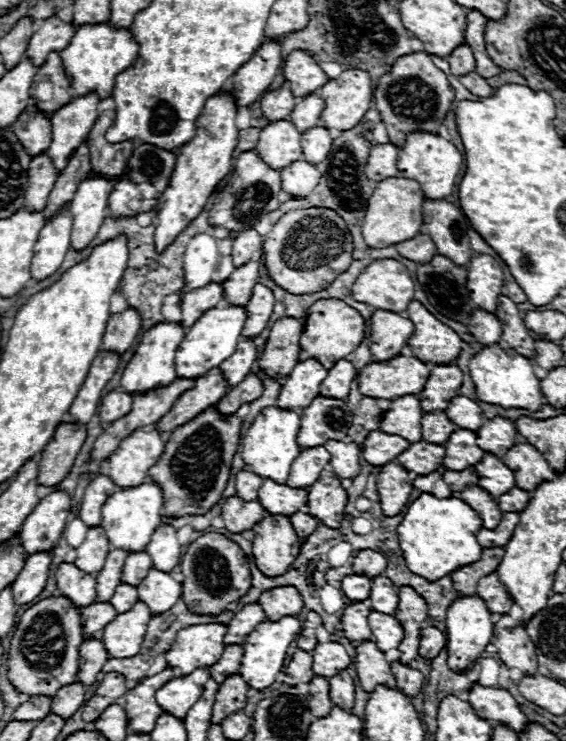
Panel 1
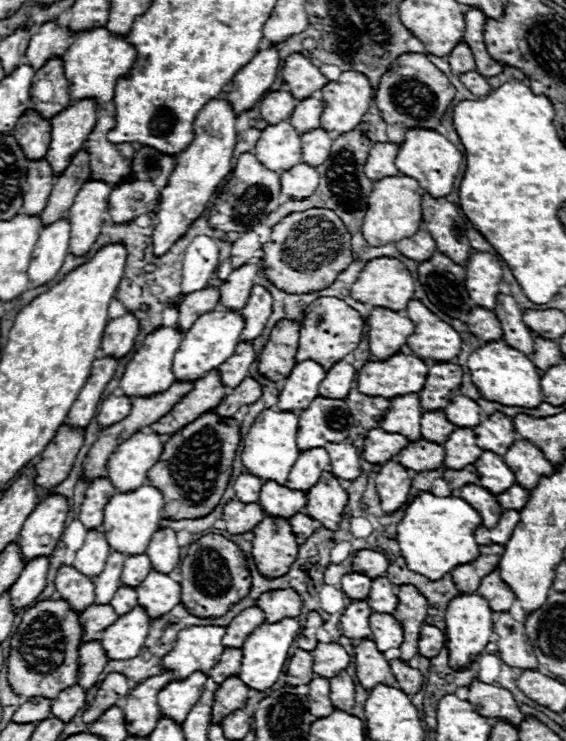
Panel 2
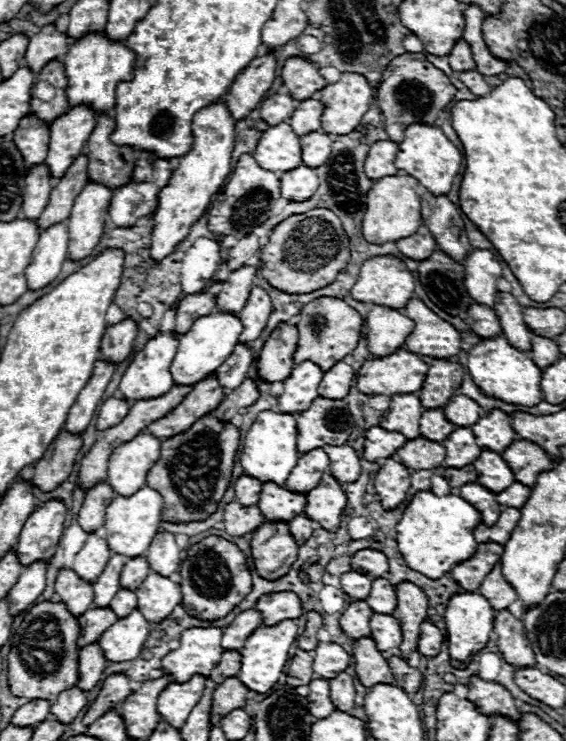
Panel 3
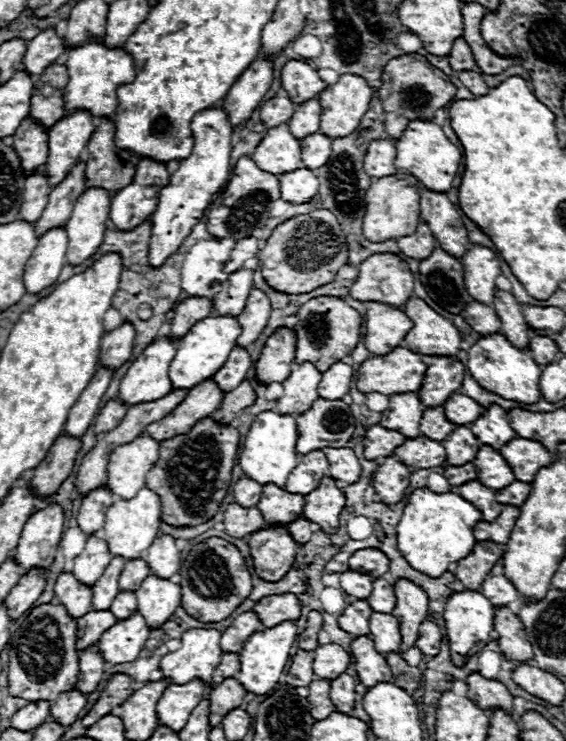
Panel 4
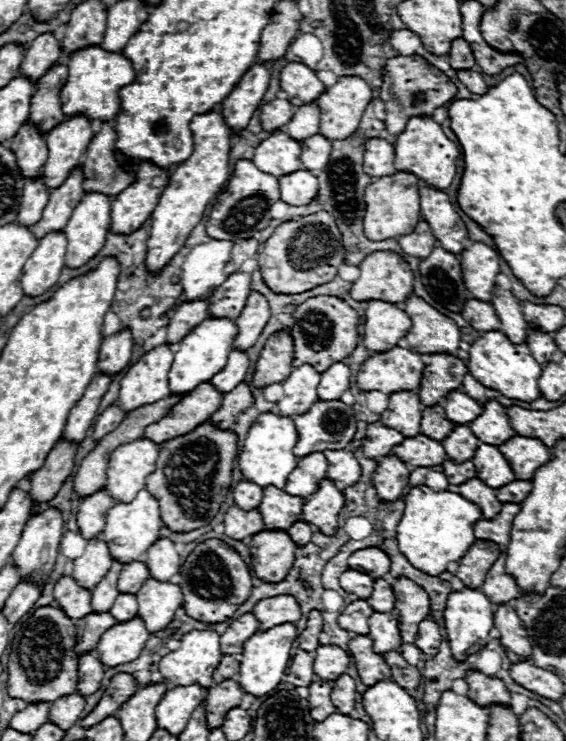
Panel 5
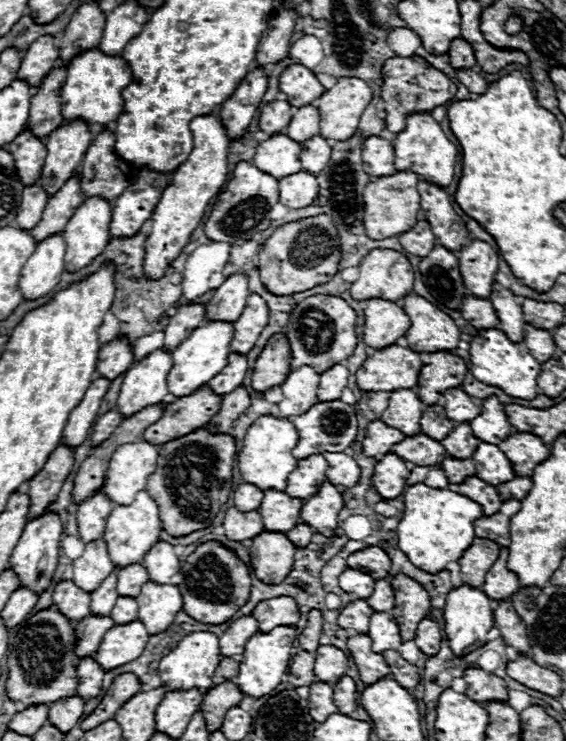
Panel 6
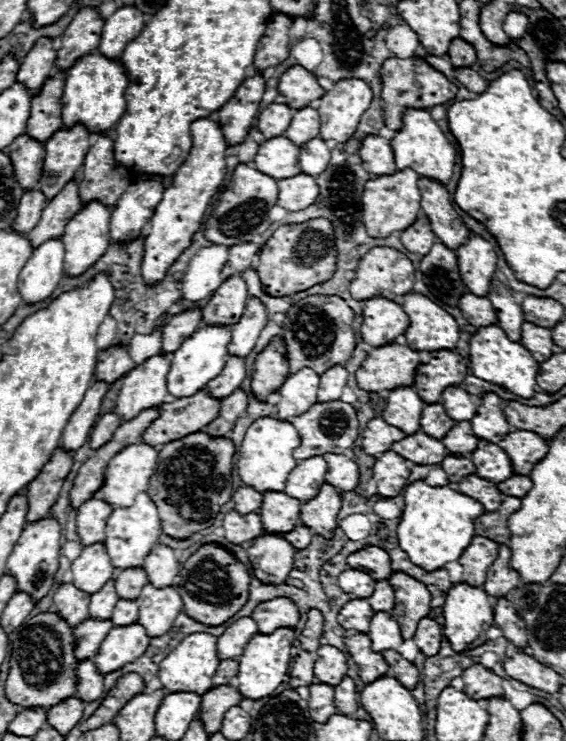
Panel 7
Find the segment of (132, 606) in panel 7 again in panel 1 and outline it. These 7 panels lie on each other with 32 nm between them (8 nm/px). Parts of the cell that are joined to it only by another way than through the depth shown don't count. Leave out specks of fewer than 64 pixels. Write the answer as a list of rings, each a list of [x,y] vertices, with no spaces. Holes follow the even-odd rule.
[[[120,584],[118,590],[116,590],[114,596],[112,596],[112,604],[114,604],[114,608],[116,608],[118,614],[130,610],[136,602],[138,602],[138,592],[136,592],[136,588],[130,586],[130,584]]]

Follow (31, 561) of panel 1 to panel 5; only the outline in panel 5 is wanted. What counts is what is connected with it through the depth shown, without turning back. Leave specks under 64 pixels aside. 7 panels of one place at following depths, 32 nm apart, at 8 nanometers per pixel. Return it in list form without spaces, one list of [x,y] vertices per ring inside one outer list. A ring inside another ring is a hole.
[[[24,580],[14,588],[14,592],[8,596],[8,600],[6,600],[6,604],[4,604],[4,616],[6,616],[6,620],[10,622],[10,624],[16,624],[16,622],[20,622],[20,618],[22,616],[26,616],[32,608],[34,608],[34,604],[36,604],[36,600],[40,598],[40,594],[42,594],[42,588],[36,588],[36,586],[32,586],[32,584],[26,584]]]

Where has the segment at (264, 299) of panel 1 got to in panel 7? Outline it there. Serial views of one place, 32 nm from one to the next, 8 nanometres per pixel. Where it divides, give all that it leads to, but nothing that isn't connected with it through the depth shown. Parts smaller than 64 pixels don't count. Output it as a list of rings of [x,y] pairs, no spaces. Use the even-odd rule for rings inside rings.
[[[248,298],[242,320],[232,326],[230,356],[246,358],[252,352],[266,322],[268,322],[268,314],[266,314],[264,304],[258,298]]]

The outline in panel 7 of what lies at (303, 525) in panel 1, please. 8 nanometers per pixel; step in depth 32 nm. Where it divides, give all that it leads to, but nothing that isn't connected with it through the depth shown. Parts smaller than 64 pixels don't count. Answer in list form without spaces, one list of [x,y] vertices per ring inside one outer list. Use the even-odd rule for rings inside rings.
[[[298,526],[294,528],[294,532],[286,532],[284,536],[296,550],[302,550],[310,544],[310,538],[312,538],[312,530],[310,528],[304,528],[304,526]]]

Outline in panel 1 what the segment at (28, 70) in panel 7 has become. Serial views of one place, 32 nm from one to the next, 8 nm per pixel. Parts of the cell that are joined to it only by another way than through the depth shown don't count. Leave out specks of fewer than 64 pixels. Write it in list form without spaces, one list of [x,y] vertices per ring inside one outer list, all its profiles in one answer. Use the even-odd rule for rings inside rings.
[[[56,16],[48,18],[30,38],[28,42],[28,52],[26,56],[30,56],[30,62],[38,68],[42,66],[42,62],[46,62],[50,52],[62,52],[70,38],[74,36],[74,28],[66,26],[64,22],[60,22]]]

